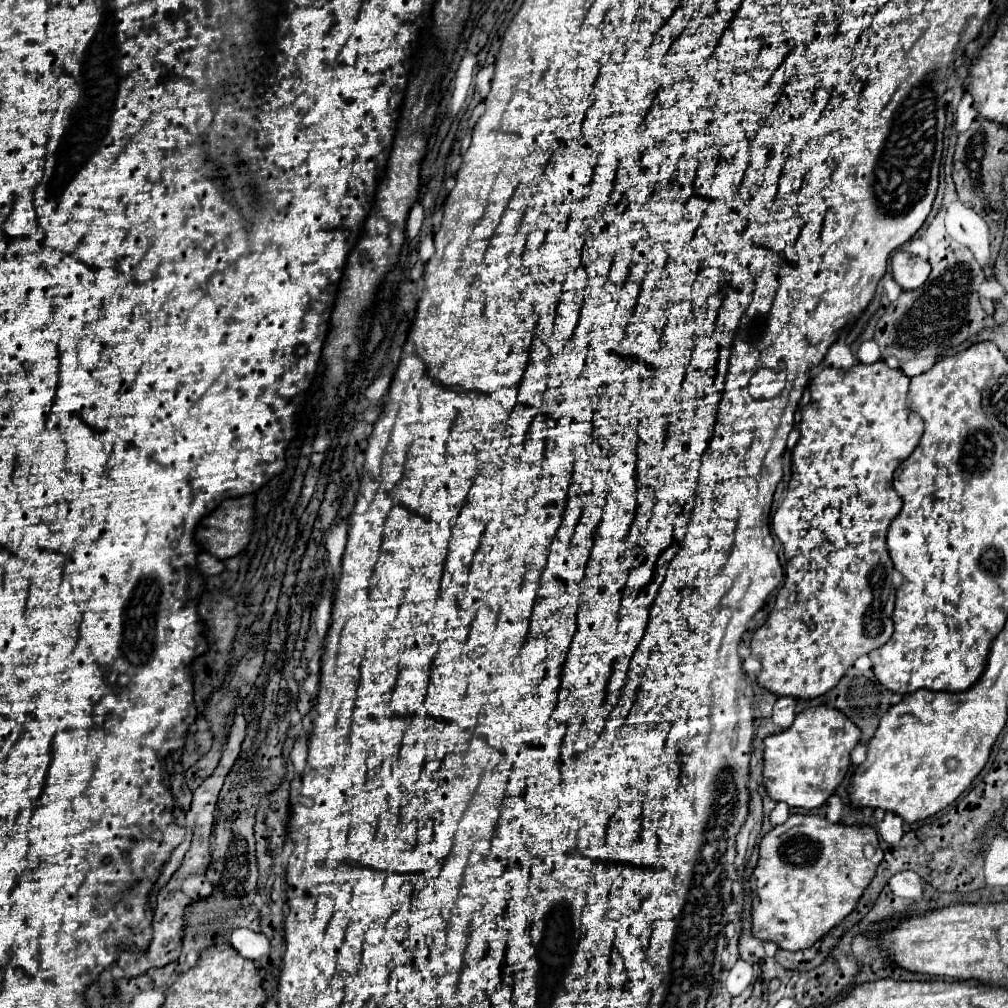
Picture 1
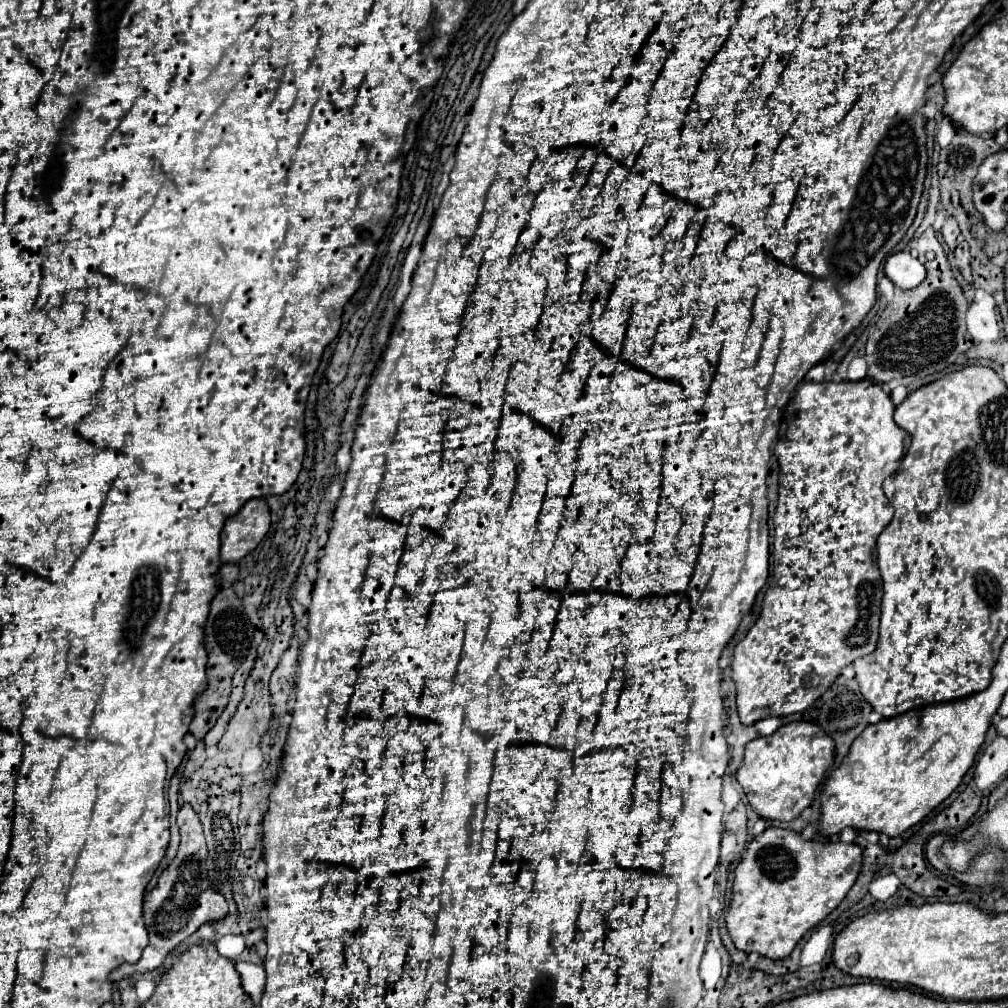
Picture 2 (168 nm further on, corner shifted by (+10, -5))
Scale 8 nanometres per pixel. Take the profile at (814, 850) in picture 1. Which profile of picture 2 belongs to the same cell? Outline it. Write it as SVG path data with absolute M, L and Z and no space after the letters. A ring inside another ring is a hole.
M767 828L761 836L755 836L749 844L741 864L735 868L733 880L733 900L727 914L727 928L733 944L743 952L759 952L765 958L781 960L787 958L797 942L815 928L823 918L827 918L853 888L861 872L861 848L859 844L845 842L815 842L805 840L795 830Z

